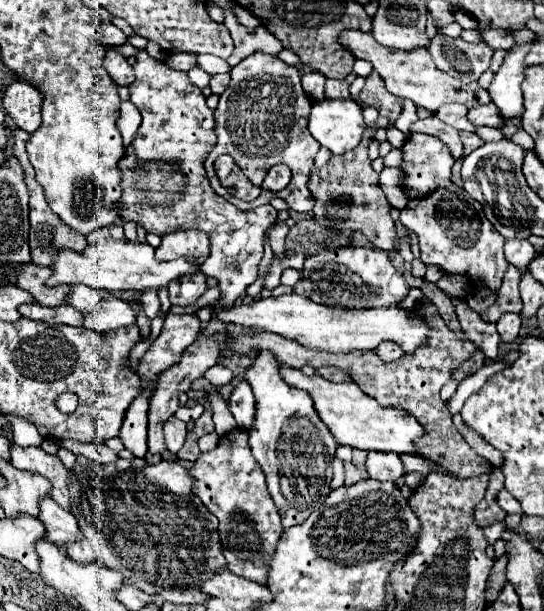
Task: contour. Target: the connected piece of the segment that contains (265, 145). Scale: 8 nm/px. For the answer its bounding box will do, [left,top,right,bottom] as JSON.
[205,52,319,212]

